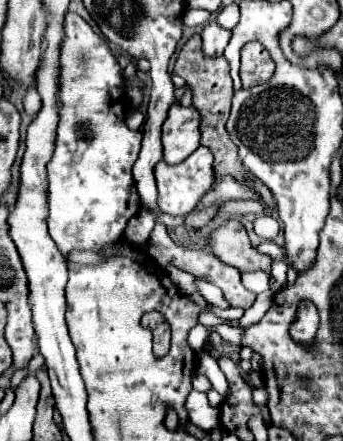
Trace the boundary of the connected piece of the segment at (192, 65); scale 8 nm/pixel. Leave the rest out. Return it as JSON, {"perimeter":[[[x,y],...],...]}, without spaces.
{"perimeter":[[[193,35],[177,53],[177,61],[173,67],[173,73],[183,77],[185,83],[193,89],[193,107],[199,111],[201,115],[201,143],[207,145],[215,157],[215,175],[217,179],[221,179],[223,175],[233,175],[239,183],[245,183],[245,177],[251,177],[249,171],[245,171],[241,167],[241,161],[237,157],[237,149],[233,145],[233,141],[229,139],[229,133],[225,131],[225,123],[229,117],[229,107],[231,107],[231,93],[233,93],[233,83],[231,83],[231,75],[229,75],[229,63],[225,57],[203,57],[201,49],[199,49],[199,35]]]}

